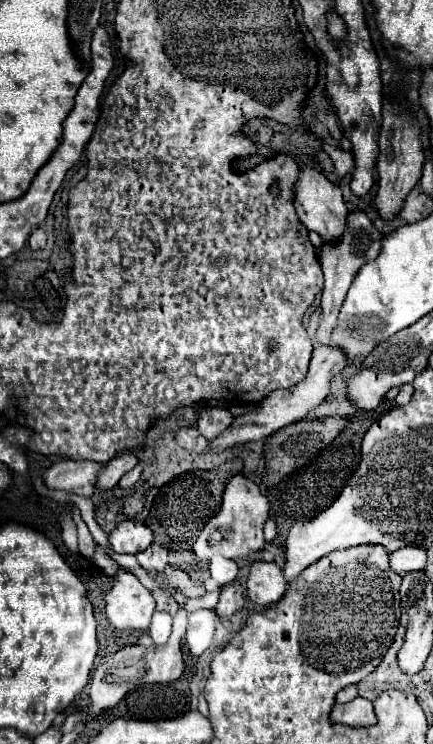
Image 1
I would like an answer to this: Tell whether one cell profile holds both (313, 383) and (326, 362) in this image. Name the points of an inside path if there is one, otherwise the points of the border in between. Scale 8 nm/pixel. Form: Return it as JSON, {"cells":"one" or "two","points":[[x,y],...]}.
{"cells":"one","points":[[321,373]]}

